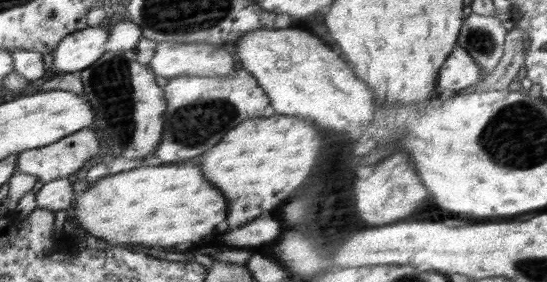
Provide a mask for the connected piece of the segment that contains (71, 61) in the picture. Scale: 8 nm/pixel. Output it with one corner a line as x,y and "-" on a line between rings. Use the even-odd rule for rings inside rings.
105,24
91,26
74,32
63,40
52,52
55,72
75,72
85,70
95,60
103,58
111,32

